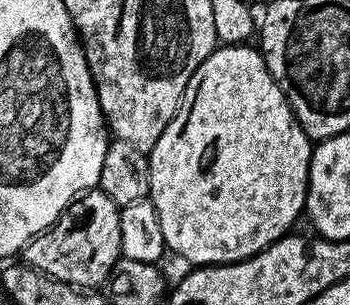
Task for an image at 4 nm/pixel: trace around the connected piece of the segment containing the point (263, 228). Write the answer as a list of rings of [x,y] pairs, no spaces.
[[[238,45],[235,47],[218,46],[195,69],[191,81],[187,81],[187,89],[181,98],[179,109],[175,117],[163,129],[159,141],[155,141],[152,151],[148,152],[149,168],[151,169],[151,189],[149,190],[149,202],[153,204],[155,213],[159,217],[159,229],[163,229],[165,246],[170,252],[182,255],[189,265],[203,267],[216,267],[223,263],[242,263],[257,255],[263,249],[267,249],[283,236],[290,234],[293,222],[302,218],[305,210],[305,198],[307,197],[307,185],[309,184],[309,162],[313,156],[314,144],[293,116],[293,109],[281,92],[281,86],[273,80],[273,75],[267,69],[265,56],[253,45]]]

